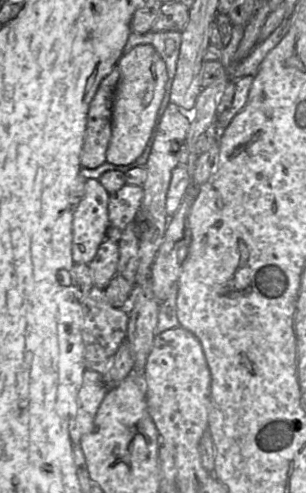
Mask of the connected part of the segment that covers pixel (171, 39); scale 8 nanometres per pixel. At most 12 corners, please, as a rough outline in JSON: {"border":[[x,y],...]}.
{"border":[[131,32],[123,49],[151,45],[166,64],[168,80],[151,135],[169,104],[182,32]]}

